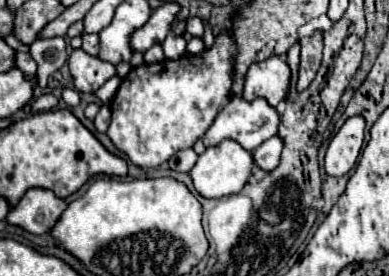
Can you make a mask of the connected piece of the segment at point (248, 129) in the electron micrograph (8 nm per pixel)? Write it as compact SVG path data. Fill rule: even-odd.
M234 96L218 112L218 116L214 118L212 126L206 130L202 140L204 140L204 146L216 146L224 138L230 138L230 140L236 140L246 150L256 150L262 142L266 142L268 138L278 134L278 124L280 124L280 114L274 106L268 104L268 100L256 98L252 102L246 102L242 96Z

